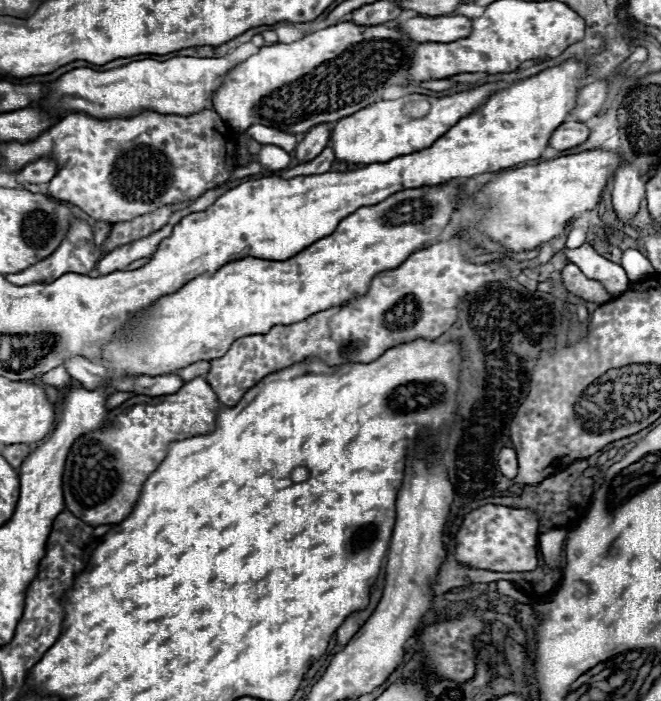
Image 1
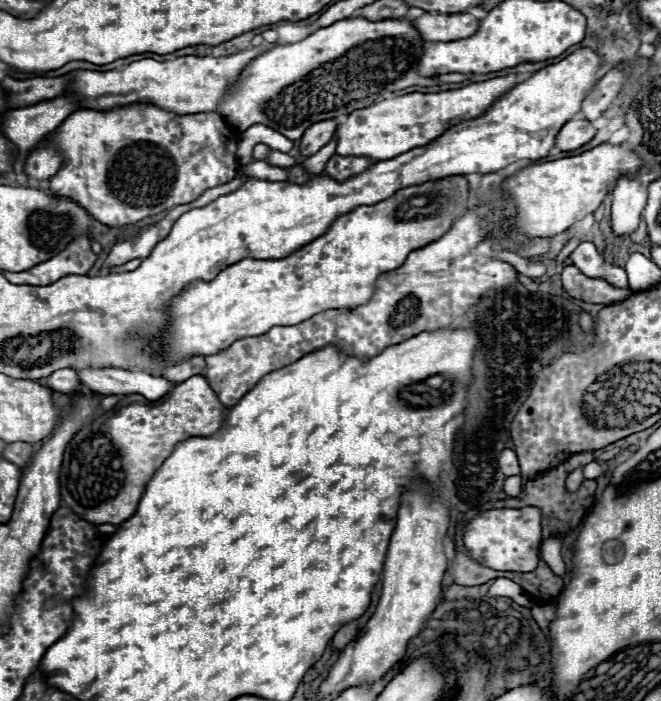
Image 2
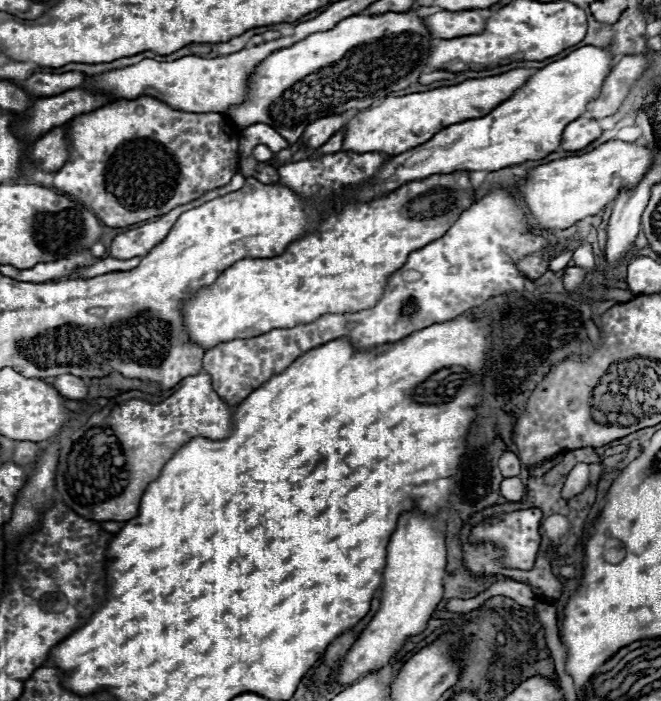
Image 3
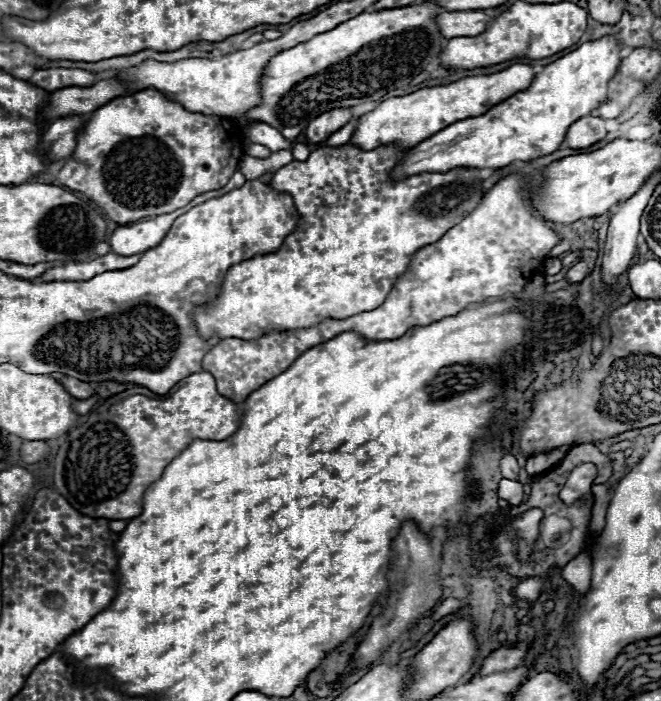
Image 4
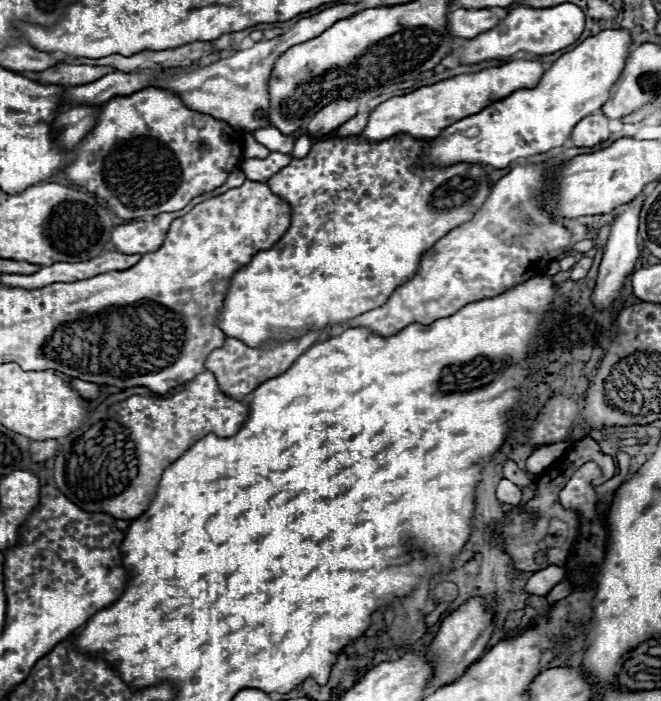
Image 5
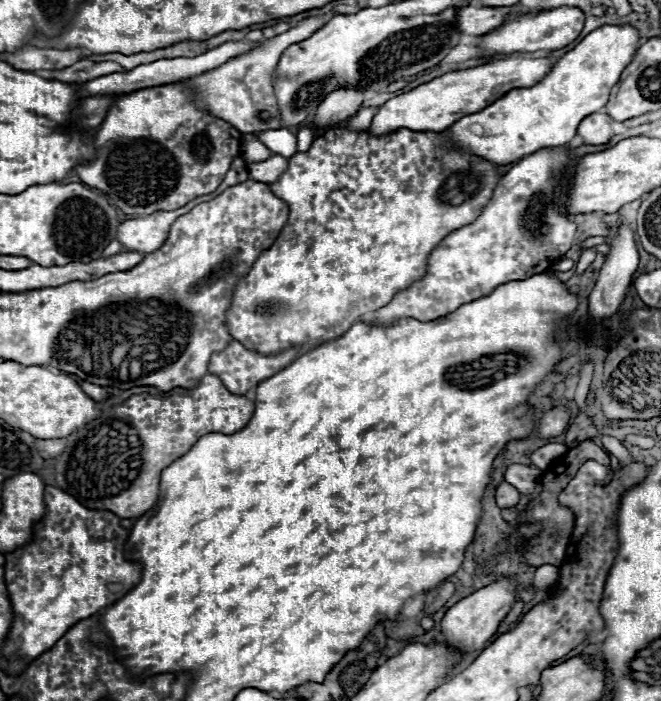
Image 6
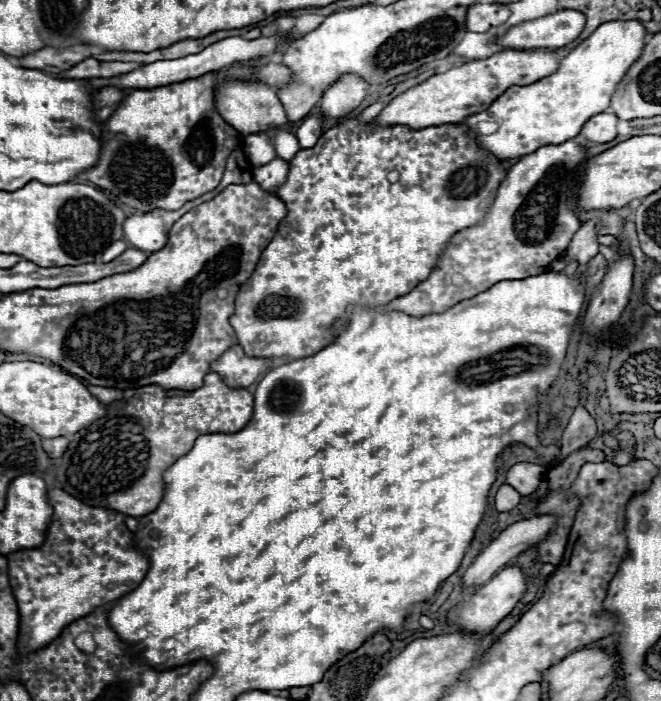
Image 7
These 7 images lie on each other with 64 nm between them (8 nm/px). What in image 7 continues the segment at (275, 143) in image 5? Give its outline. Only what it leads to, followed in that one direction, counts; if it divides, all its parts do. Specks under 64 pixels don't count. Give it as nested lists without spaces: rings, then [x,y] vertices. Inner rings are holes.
[[[276,130],[272,134],[272,146],[274,146],[278,158],[282,158],[282,160],[292,160],[292,156],[296,156],[296,152],[300,150],[296,136],[288,130]]]

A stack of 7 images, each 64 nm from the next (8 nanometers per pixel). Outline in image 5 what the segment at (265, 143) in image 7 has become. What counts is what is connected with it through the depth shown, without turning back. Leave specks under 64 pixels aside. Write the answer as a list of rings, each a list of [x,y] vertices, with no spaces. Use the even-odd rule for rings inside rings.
[[[252,134],[244,136],[244,158],[266,158],[270,150],[254,140]]]

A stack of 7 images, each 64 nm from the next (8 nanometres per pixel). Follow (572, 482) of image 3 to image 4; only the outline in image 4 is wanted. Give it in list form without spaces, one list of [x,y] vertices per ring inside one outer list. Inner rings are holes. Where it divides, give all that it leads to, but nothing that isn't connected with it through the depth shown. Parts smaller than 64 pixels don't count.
[[[586,462],[586,464],[580,464],[572,470],[572,474],[568,476],[564,488],[560,490],[560,498],[566,502],[566,504],[572,504],[580,498],[584,498],[588,492],[590,492],[590,486],[596,478],[596,466]]]

